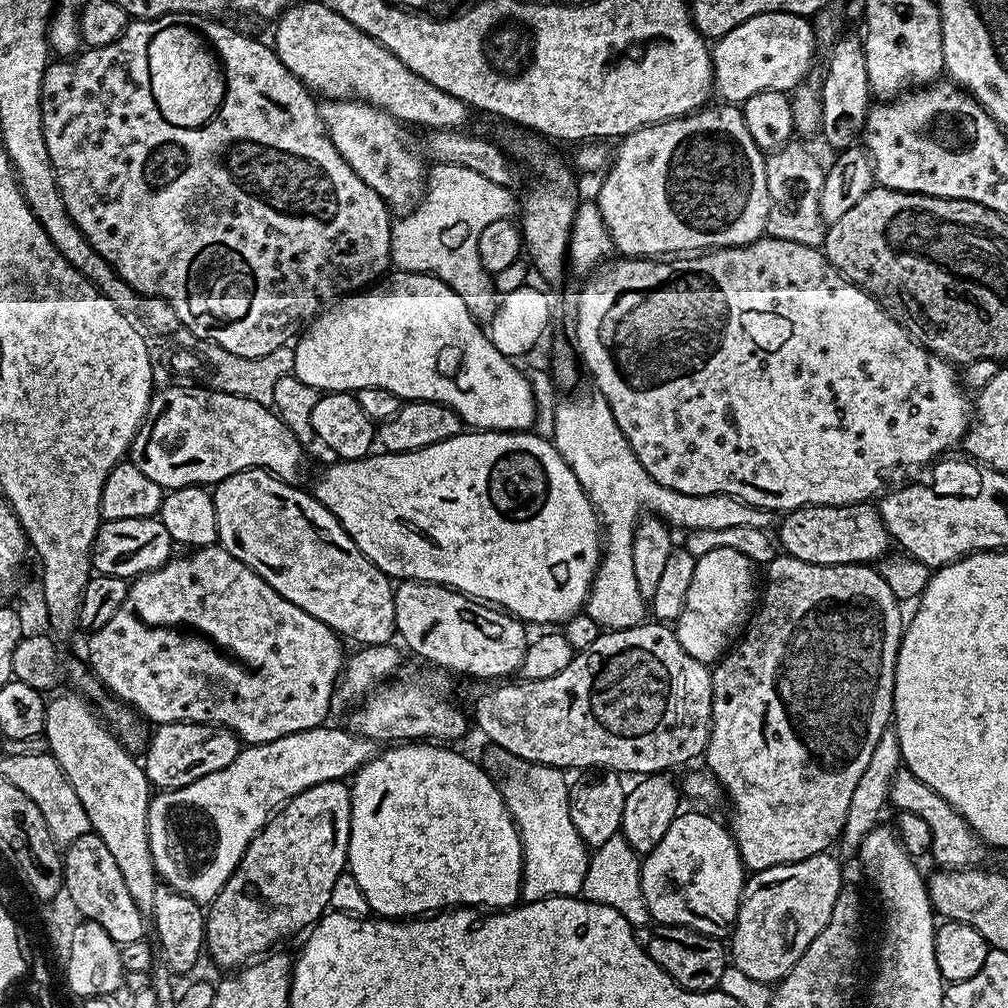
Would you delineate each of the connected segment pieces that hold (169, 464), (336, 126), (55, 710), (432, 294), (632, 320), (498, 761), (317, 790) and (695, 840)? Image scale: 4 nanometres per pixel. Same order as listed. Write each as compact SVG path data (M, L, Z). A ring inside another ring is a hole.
M164 388L153 391L148 413L132 440L130 462L165 490L193 486L215 486L239 472L262 468L288 484L299 485L300 441L280 421L269 405L259 404L250 398L238 398L229 392L208 388Z
M325 99L319 105L320 117L338 154L378 194L393 213L412 211L426 191L426 160L412 145L412 136L401 121L389 112L365 104L363 100ZM324 103L324 104L323 104ZM408 131L408 132L407 132ZM420 156L421 157L420 157Z
M64 692L45 703L46 722L42 736L48 740L48 751L58 766L62 766L70 786L74 786L74 794L78 794L86 818L90 818L91 831L106 842L126 882L126 890L130 890L130 898L134 898L134 906L138 906L140 912L151 914L158 877L148 841L148 776L137 757L135 760L120 745L117 733L111 727L108 729L83 700L85 697L80 696Z
M396 270L391 274L385 275L379 282L359 292L341 296L335 304L325 307L324 311L303 329L302 335L295 341L294 366L292 367L291 375L297 376L302 382L306 382L306 386L319 388L321 393L324 394L329 392L350 392L354 394L360 388L378 386L382 390L390 390L394 394L398 394L401 401L404 402L429 400L435 404L445 404L447 408L452 408L458 413L461 421L472 430L522 432L531 429L535 422L536 414L535 396L531 390L531 382L528 381L528 377L523 371L520 373L512 365L515 363L509 357L502 354L502 350L498 350L498 346L494 346L491 335L485 329L483 332L476 324L479 324L477 317L470 314L466 302L462 302L462 298L458 298L458 294L454 294L454 290L450 290L450 286L446 286L446 282L442 282L437 276L428 276L425 272L402 272Z
M765 234L755 240L753 244L737 248L713 248L699 254L688 254L683 258L616 258L597 267L596 271L583 281L583 284L584 289L581 290L580 297L576 300L576 342L574 341L575 349L582 361L583 371L585 373L588 371L592 375L592 380L596 383L595 391L610 406L610 410L614 414L614 422L618 422L626 442L634 450L638 462L642 462L646 474L650 474L650 478L654 478L654 482L658 482L662 487L678 490L678 494L732 496L752 508L767 510L773 514L787 514L793 512L795 508L805 508L811 504L862 504L871 501L873 499L871 496L875 497L881 491L880 475L883 472L888 472L891 468L898 467L899 464L931 465L933 461L947 453L944 452L947 448L952 448L955 444L957 447L963 441L964 433L968 431L970 400L958 379L957 369L948 361L941 359L940 356L932 355L931 352L927 352L923 346L916 343L908 335L906 329L873 296L869 296L859 284L852 284L845 278L824 257L820 248L802 246L798 242L786 242Z
M495 746L487 750L487 767L500 771L504 801L516 823L516 829L520 832L524 855L524 877L520 883L521 901L545 900L551 896L580 896L584 890L590 849L582 842L582 838L578 838L574 822L570 822L570 784L569 781L564 781L565 773L559 768L533 764L531 760L520 760Z
M327 780L318 786L310 786L306 790L302 790L302 794L298 794L294 799L288 801L287 804L283 805L283 807L273 815L272 819L269 820L263 830L252 839L250 846L242 854L242 858L238 862L234 874L230 874L226 886L222 886L220 893L212 899L211 904L207 905L206 934L204 938L206 941L207 955L211 957L213 963L224 970L239 969L241 966L249 963L253 958L263 957L269 950L275 949L277 945L279 945L276 944L279 940L284 940L287 936L294 935L295 932L302 931L301 933L303 933L305 930L311 929L312 925L329 911L328 903L330 902L330 890L334 886L334 878L338 878L338 874L342 874L346 871L351 817L352 793L347 783L338 780Z
M684 810L677 814L674 822L670 822L670 830L666 830L662 842L646 853L640 865L642 894L646 898L648 915L653 921L657 920L657 925L673 924L679 928L693 928L703 936L717 938L727 937L736 925L745 879L746 869L740 861L740 851L731 831L704 812Z

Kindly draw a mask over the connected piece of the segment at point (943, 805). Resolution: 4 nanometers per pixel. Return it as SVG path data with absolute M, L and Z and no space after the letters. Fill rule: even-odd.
M901 766L896 769L888 790L888 804L900 812L916 814L926 822L932 839L930 856L940 863L937 865L941 869L975 868L985 863L986 845L980 835L968 825L962 814L958 814L958 810L954 810L954 806L950 806L950 802L946 802L946 798L942 798L942 794L930 790L930 786L926 786L926 782L918 779L909 768Z

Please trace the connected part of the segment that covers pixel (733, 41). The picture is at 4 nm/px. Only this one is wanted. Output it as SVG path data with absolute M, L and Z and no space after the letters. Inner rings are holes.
M767 12L734 26L734 30L711 45L710 51L715 95L721 101L743 106L754 94L788 94L801 87L804 75L812 68L818 45L809 17L793 12Z

